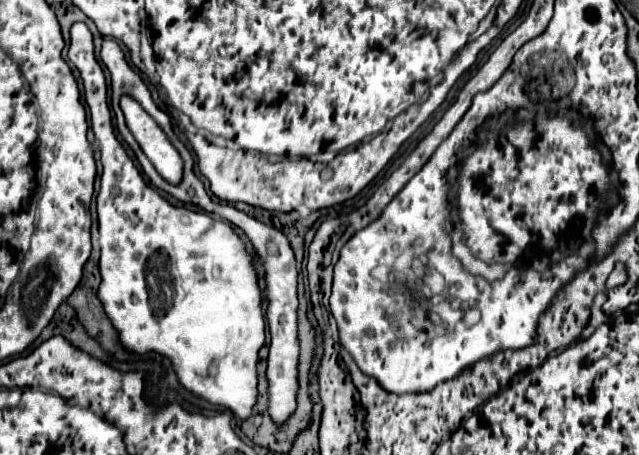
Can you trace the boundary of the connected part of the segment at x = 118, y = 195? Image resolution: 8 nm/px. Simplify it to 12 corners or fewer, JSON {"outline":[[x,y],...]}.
{"outline":[[71,26],[103,164],[97,298],[127,352],[247,420],[265,344],[255,258],[171,206],[113,134]]}

